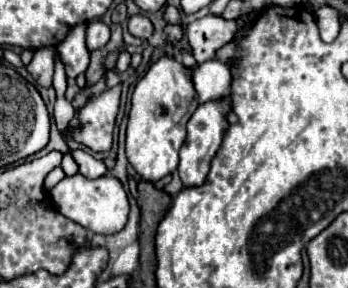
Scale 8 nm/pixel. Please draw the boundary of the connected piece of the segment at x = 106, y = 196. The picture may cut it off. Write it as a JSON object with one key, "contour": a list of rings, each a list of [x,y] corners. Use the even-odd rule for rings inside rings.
{"contour":[[[77,173],[77,175],[65,177],[49,191],[49,199],[61,215],[83,225],[85,229],[91,229],[93,233],[117,233],[127,223],[127,215],[129,215],[127,193],[121,181],[111,175],[87,179],[81,173]]]}

